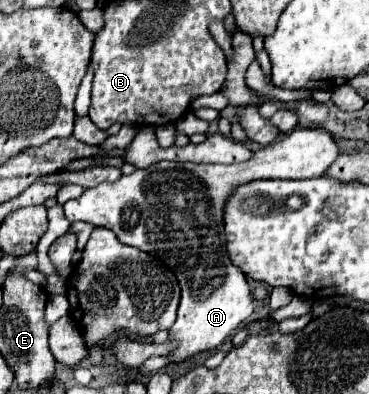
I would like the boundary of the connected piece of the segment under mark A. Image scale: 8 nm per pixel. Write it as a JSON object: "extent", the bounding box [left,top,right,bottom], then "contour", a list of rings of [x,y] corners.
{"extent":[63,128,339,364],"contour":[[[295,128],[293,132],[281,136],[277,142],[263,146],[253,152],[253,156],[245,162],[237,164],[195,164],[195,162],[155,162],[147,168],[139,168],[133,174],[121,176],[117,182],[103,182],[99,186],[87,188],[79,198],[63,204],[65,218],[69,222],[89,222],[93,226],[109,228],[117,234],[123,244],[135,246],[139,250],[149,252],[151,256],[165,262],[177,276],[181,286],[181,304],[177,310],[177,320],[169,330],[169,340],[175,342],[175,350],[171,350],[165,358],[171,364],[185,362],[201,352],[215,350],[221,346],[241,322],[249,318],[253,312],[253,296],[247,284],[245,274],[231,262],[225,240],[225,206],[229,196],[243,184],[255,180],[305,180],[323,176],[325,170],[339,156],[339,148],[333,136],[323,128]]]}

